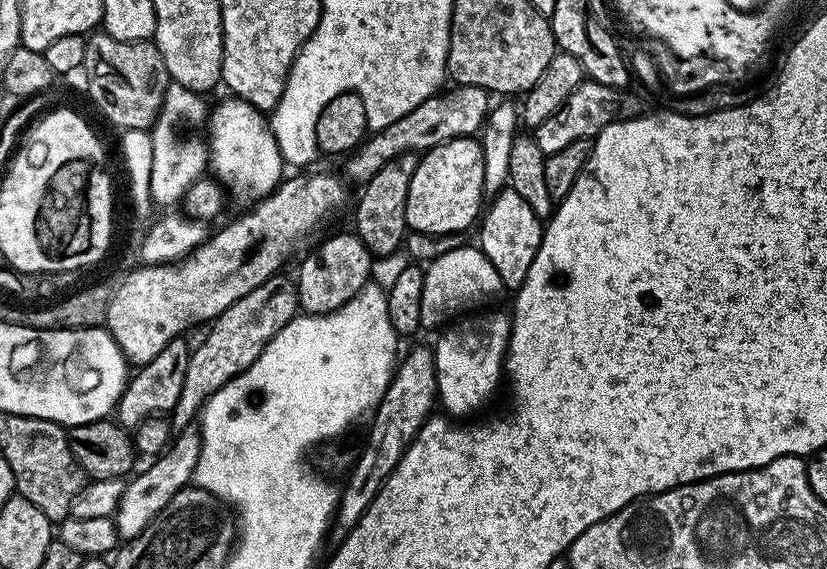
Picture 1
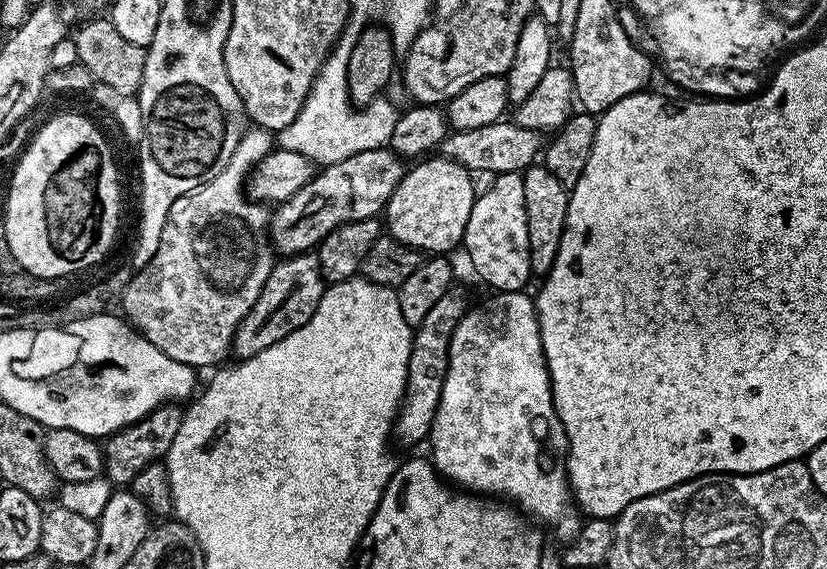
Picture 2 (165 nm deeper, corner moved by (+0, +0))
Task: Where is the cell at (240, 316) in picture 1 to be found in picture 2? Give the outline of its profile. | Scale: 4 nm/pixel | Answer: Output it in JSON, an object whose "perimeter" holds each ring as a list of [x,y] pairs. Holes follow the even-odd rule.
{"perimeter":[[[315,251],[277,259],[266,278],[266,286],[262,286],[262,294],[258,294],[258,302],[250,306],[250,314],[246,314],[236,328],[232,352],[238,354],[240,360],[249,360],[254,354],[262,354],[262,350],[274,346],[274,342],[282,342],[286,334],[294,334],[298,326],[306,326],[314,310],[318,310],[325,287],[320,258]]]}

